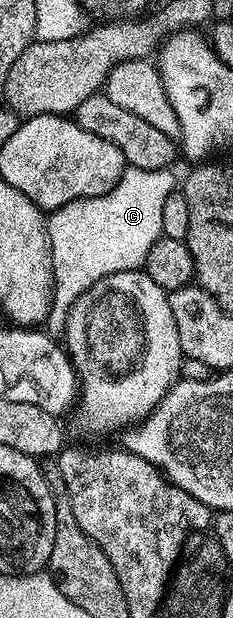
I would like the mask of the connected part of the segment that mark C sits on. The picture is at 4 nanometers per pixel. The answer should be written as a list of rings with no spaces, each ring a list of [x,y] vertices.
[[[128,166],[109,194],[97,198],[79,198],[47,215],[54,283],[52,310],[46,319],[49,331],[60,332],[65,329],[68,311],[91,286],[98,285],[102,279],[109,278],[112,274],[123,270],[139,270],[143,267],[150,248],[162,236],[162,212],[166,208],[166,200],[178,186],[178,178],[175,178],[172,173],[171,169],[143,170]]]

